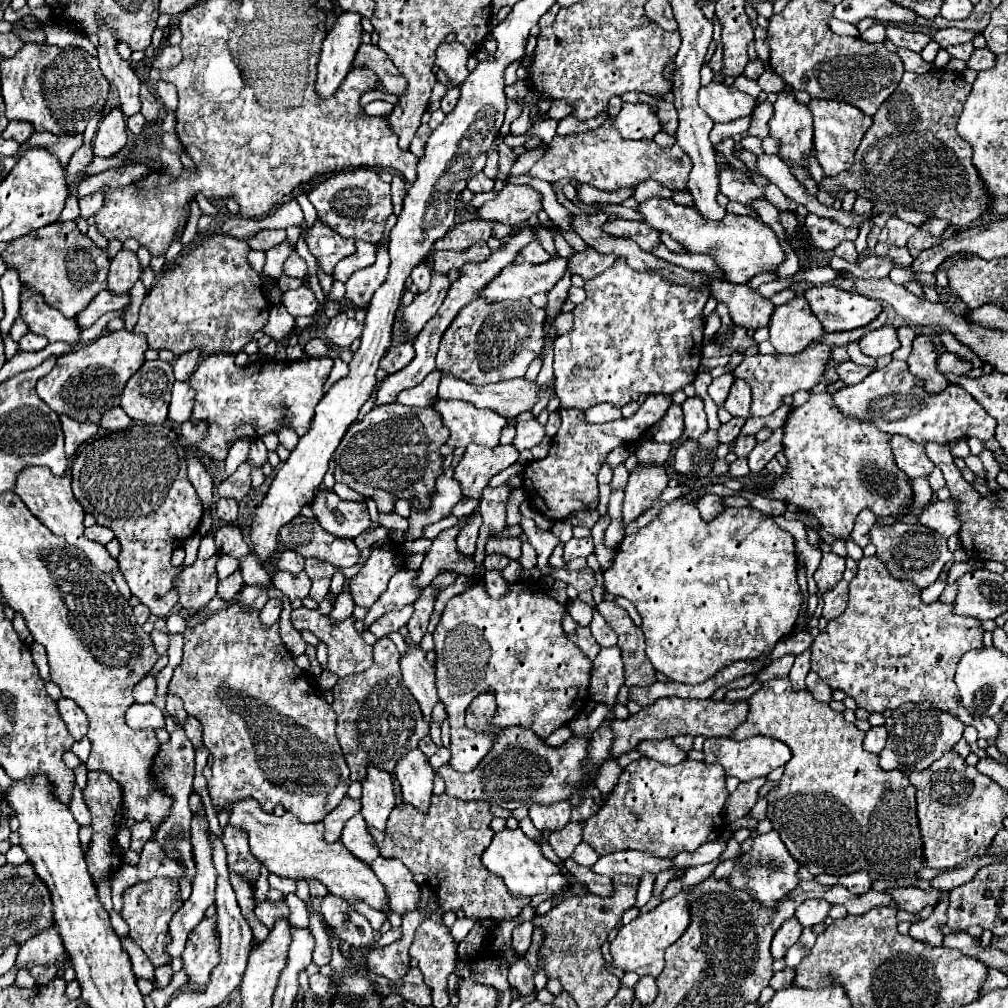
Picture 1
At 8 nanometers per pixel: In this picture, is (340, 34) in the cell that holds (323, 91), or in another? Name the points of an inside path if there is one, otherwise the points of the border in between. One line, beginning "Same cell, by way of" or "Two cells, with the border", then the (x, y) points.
Same cell, by way of (325, 89), (329, 77)

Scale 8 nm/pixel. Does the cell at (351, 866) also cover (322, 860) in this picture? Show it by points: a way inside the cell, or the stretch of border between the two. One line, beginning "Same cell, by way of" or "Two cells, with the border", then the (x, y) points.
Same cell, by way of (338, 861)

